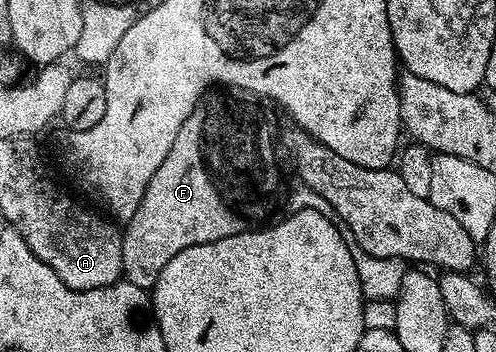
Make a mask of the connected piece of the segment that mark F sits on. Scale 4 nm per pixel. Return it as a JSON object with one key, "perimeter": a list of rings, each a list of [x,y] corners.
{"perimeter":[[[196,114],[188,117],[185,125],[181,125],[177,133],[177,141],[173,141],[173,149],[159,165],[145,189],[145,197],[141,197],[141,205],[137,205],[137,213],[133,213],[131,219],[126,220],[123,236],[123,273],[122,278],[128,283],[144,289],[154,288],[157,277],[181,249],[191,249],[193,245],[205,245],[213,241],[221,241],[225,237],[233,237],[245,230],[240,218],[227,212],[227,208],[219,204],[218,196],[215,196],[199,160],[202,115]]]}

